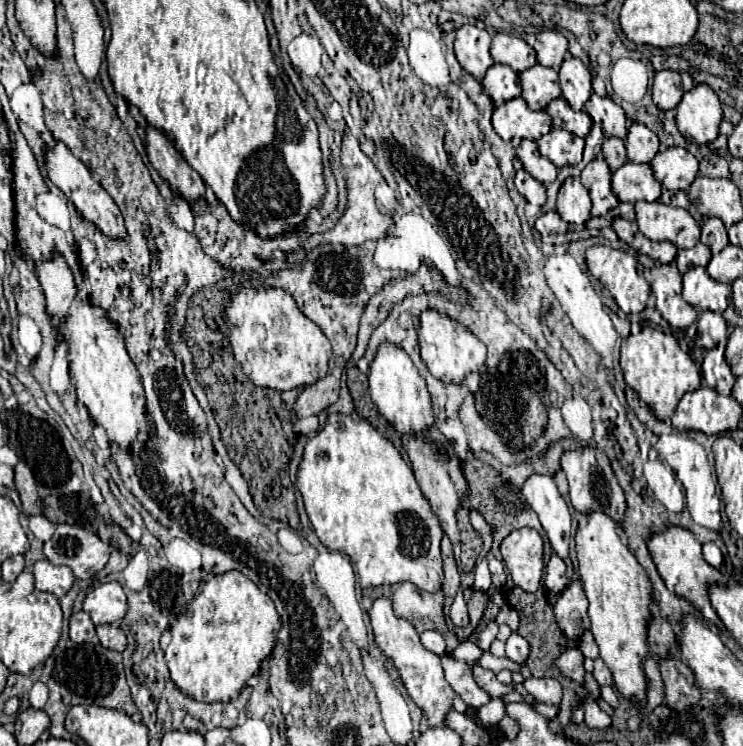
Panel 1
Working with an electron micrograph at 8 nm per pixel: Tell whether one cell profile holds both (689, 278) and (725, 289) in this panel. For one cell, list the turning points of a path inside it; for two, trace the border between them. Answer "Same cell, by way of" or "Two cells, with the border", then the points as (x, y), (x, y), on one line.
Same cell, by way of (702, 278), (716, 291)

